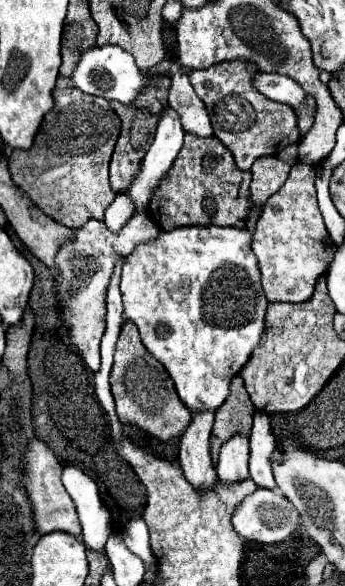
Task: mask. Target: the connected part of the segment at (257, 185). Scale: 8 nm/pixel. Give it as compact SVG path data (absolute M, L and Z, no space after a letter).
M277 155L275 157L259 157L255 165L251 167L251 197L253 197L253 209L249 213L247 229L253 233L255 223L259 219L259 211L265 205L265 201L281 189L281 185L287 181L287 175L291 171L291 165L281 161Z

